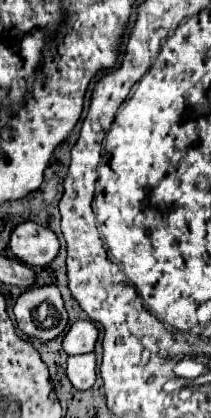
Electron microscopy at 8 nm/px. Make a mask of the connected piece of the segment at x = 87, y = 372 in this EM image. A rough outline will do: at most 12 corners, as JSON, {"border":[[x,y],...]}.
{"border":[[94,352],[70,356],[66,376],[88,390],[96,380]]}

